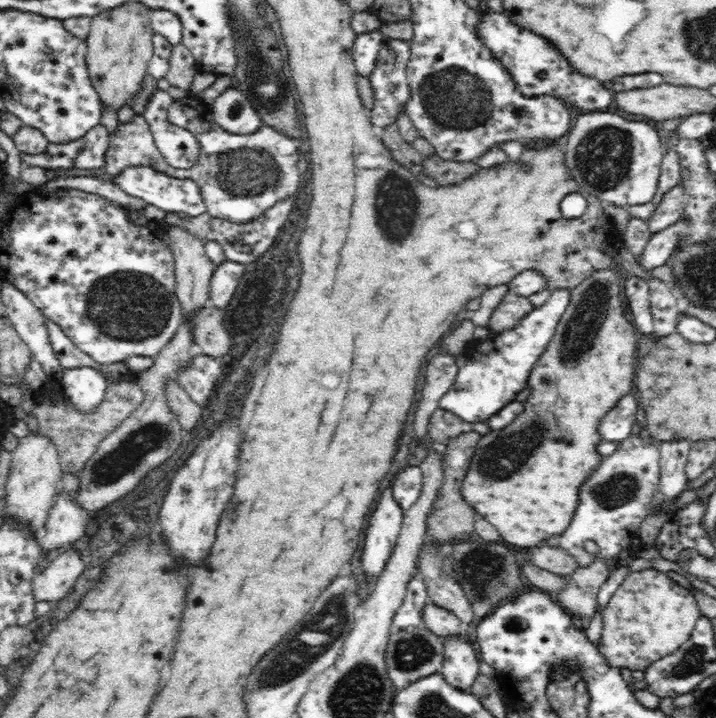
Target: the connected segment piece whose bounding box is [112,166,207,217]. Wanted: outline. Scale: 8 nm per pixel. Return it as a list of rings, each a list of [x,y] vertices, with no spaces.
[[[138,166],[129,167],[125,172],[122,172],[122,175],[112,177],[112,182],[114,182],[117,188],[126,192],[129,196],[140,198],[147,205],[157,206],[167,212],[178,214],[183,211],[183,214],[188,214],[191,217],[207,212],[206,205],[202,199],[202,193],[200,193],[200,187],[188,178],[176,179],[159,171],[154,171],[152,168]]]

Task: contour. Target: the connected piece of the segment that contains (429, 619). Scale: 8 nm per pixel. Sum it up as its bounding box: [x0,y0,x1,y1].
[421,601,463,638]

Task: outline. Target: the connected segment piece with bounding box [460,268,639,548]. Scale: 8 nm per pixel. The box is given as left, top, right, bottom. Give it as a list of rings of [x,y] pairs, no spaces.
[[[601,268],[586,275],[570,289],[569,306],[563,312],[550,344],[530,370],[526,382],[530,395],[522,402],[523,413],[515,416],[507,427],[482,436],[477,443],[461,482],[461,496],[478,514],[496,526],[506,542],[530,548],[568,528],[568,522],[576,512],[576,490],[580,490],[584,474],[589,474],[588,470],[592,471],[603,458],[596,450],[602,442],[598,435],[600,420],[632,390],[635,372],[632,362],[637,360],[639,339],[632,325],[626,320],[616,272]]]

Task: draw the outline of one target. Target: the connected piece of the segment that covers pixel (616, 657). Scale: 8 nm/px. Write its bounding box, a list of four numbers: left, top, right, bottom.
[598,568,700,671]

